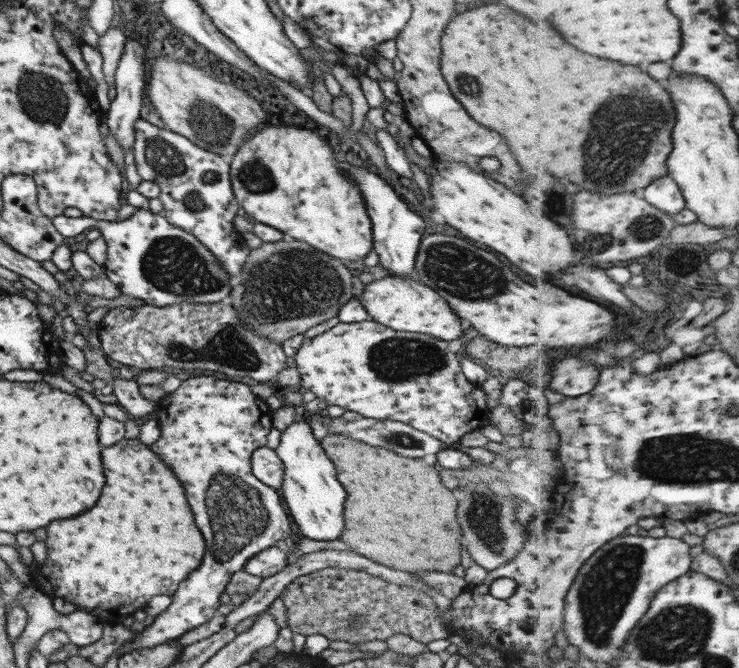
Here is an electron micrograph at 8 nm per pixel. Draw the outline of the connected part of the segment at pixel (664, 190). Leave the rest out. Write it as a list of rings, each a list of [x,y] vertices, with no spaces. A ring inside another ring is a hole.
[[[672,175],[660,177],[660,179],[654,181],[650,187],[644,190],[642,194],[646,196],[646,199],[652,205],[664,209],[664,211],[674,217],[688,207],[682,187],[680,187]]]

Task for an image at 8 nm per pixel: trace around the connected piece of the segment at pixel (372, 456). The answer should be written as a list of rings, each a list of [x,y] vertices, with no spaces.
[[[328,432],[326,436],[320,441],[326,456],[334,462],[336,470],[338,470],[338,480],[342,482],[342,486],[346,488],[348,492],[348,500],[346,500],[346,508],[344,508],[344,520],[346,520],[346,532],[342,536],[342,540],[346,542],[348,548],[352,548],[354,552],[378,562],[378,564],[384,564],[387,568],[400,570],[406,573],[426,573],[426,572],[444,572],[453,573],[457,570],[457,566],[460,564],[460,554],[462,554],[463,535],[458,522],[456,522],[456,512],[459,500],[454,498],[454,494],[448,490],[448,487],[444,486],[440,482],[440,476],[438,472],[428,466],[426,462],[422,462],[420,458],[402,458],[390,450],[384,450],[384,448],[374,448],[374,446],[368,446],[368,444],[362,444],[362,442],[356,442],[356,440],[348,440],[344,438],[342,434],[334,434],[334,432]]]

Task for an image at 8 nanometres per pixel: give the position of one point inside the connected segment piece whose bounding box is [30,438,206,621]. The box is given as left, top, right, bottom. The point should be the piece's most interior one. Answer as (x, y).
(110, 561)

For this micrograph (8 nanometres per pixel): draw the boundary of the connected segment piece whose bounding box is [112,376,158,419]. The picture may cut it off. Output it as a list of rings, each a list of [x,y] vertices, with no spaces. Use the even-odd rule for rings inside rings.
[[[116,376],[112,380],[112,387],[114,387],[113,394],[118,399],[119,406],[129,413],[130,418],[148,419],[158,406],[158,403],[140,395],[135,379],[126,380],[121,376]]]

